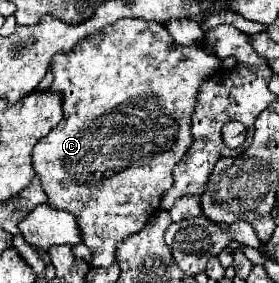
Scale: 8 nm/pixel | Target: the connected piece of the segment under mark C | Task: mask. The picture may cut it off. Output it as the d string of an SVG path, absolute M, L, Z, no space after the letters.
M123 18L118 23L114 23L112 27L108 27L108 31L104 31L104 35L98 35L98 39L88 39L88 43L80 43L80 47L76 47L76 51L72 51L72 55L56 55L50 69L54 73L54 83L50 89L62 91L62 95L64 95L64 103L62 103L64 119L58 123L56 129L52 129L46 137L42 137L36 143L36 147L32 151L32 163L34 163L36 175L40 177L44 191L48 195L48 205L52 205L56 209L70 211L80 221L82 239L94 253L94 259L90 265L92 267L108 267L116 259L116 245L120 241L124 241L126 237L142 231L142 227L146 225L150 215L160 209L160 199L162 199L164 191L168 191L168 187L172 185L172 169L184 157L184 153L188 151L188 147L192 143L190 125L192 125L192 115L196 109L198 89L200 89L202 81L206 81L212 75L212 71L220 69L220 59L216 55L208 53L204 47L176 45L174 39L170 37L170 33L166 31L166 27L156 21Z

